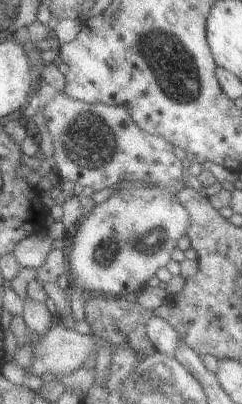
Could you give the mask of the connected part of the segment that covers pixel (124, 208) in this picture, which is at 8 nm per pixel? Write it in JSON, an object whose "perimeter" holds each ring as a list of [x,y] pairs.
{"perimeter":[[[128,187],[113,191],[78,221],[67,253],[73,284],[83,291],[131,298],[159,267],[165,266],[179,237],[189,226],[189,213],[169,191]]]}

